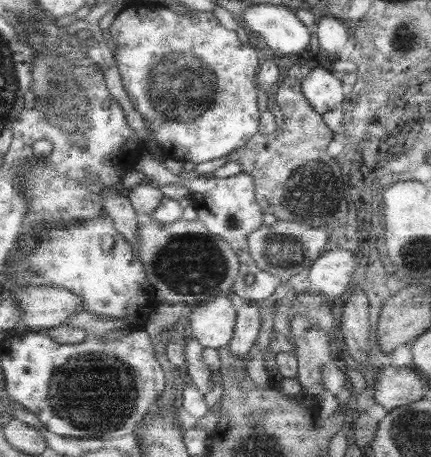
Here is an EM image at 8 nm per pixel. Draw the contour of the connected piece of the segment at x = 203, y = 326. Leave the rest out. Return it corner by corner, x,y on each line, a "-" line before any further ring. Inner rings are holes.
221,295
200,307
190,315
190,330
204,347
222,349
234,338
238,323
238,309
231,298

